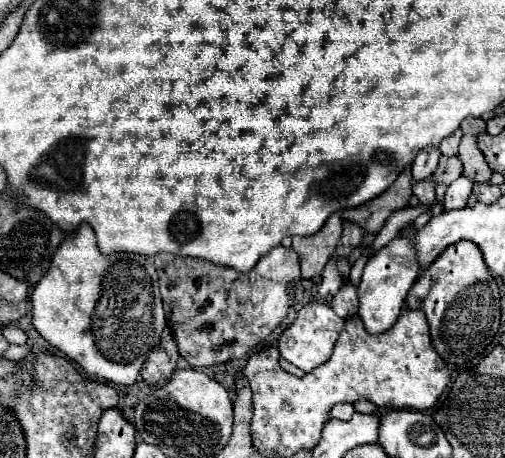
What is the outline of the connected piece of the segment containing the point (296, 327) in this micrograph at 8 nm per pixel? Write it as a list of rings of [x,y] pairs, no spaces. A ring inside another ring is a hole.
[[[313,301],[305,307],[301,307],[295,323],[281,333],[279,353],[281,353],[283,359],[287,359],[295,367],[303,369],[305,373],[311,373],[315,367],[319,367],[321,363],[325,363],[331,357],[333,345],[337,343],[337,337],[339,337],[343,325],[345,325],[345,319],[335,315],[335,311],[327,303]]]

